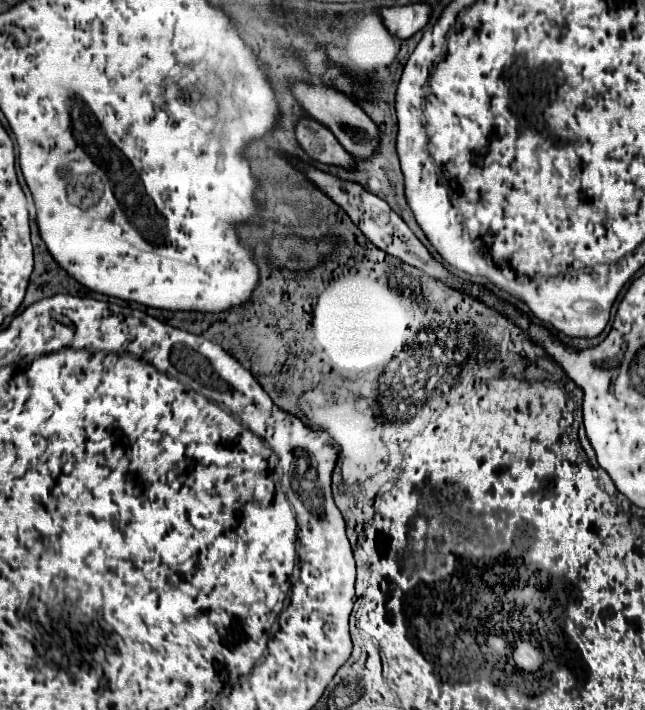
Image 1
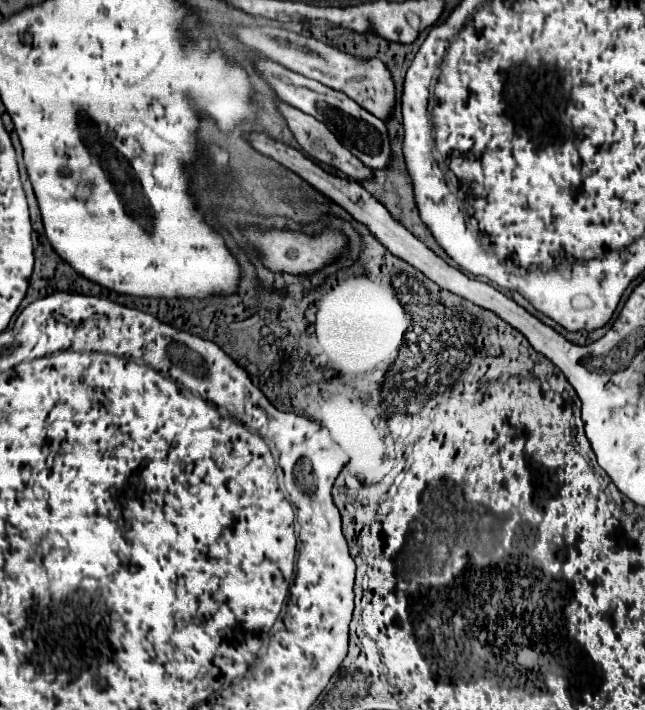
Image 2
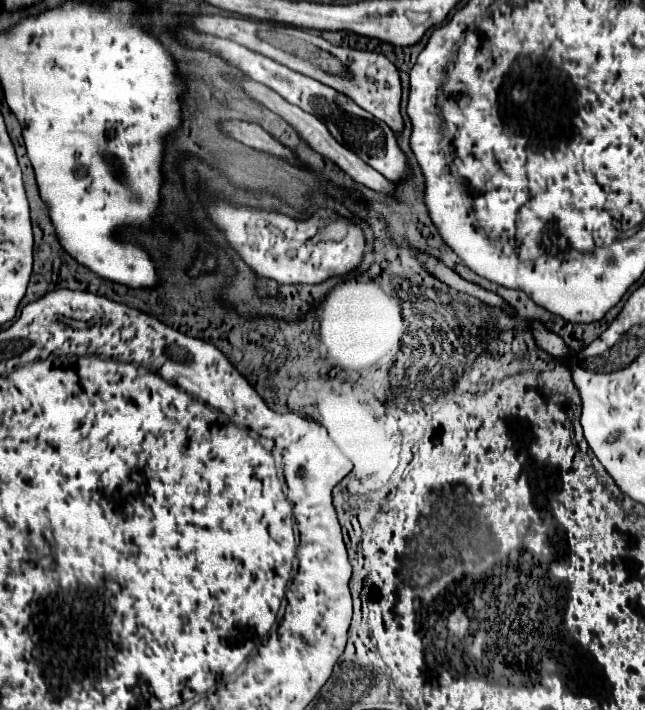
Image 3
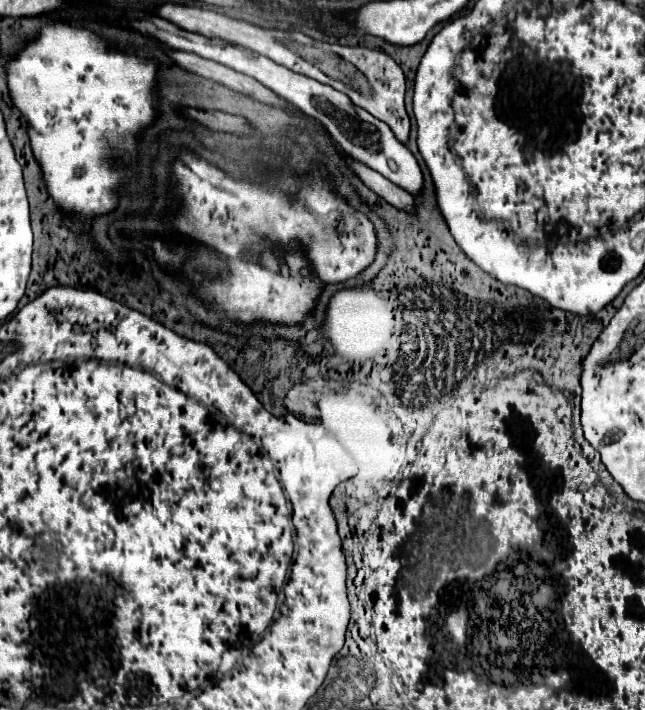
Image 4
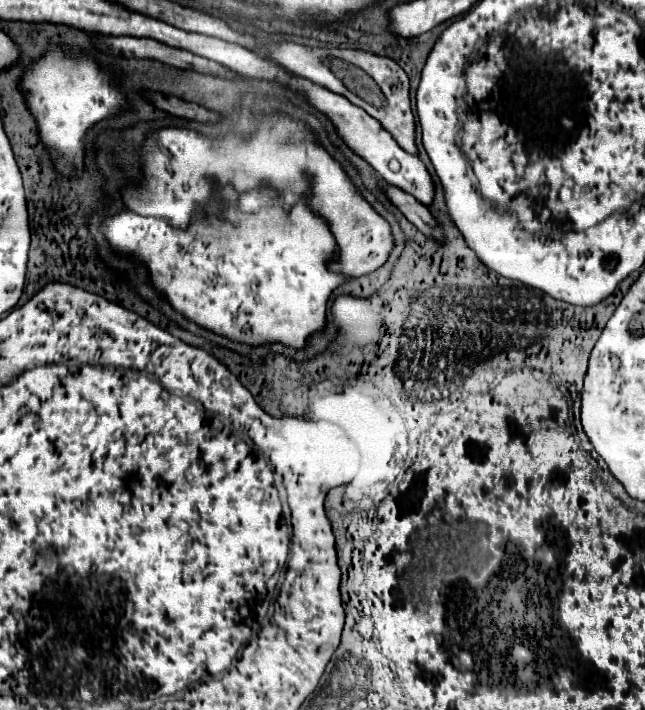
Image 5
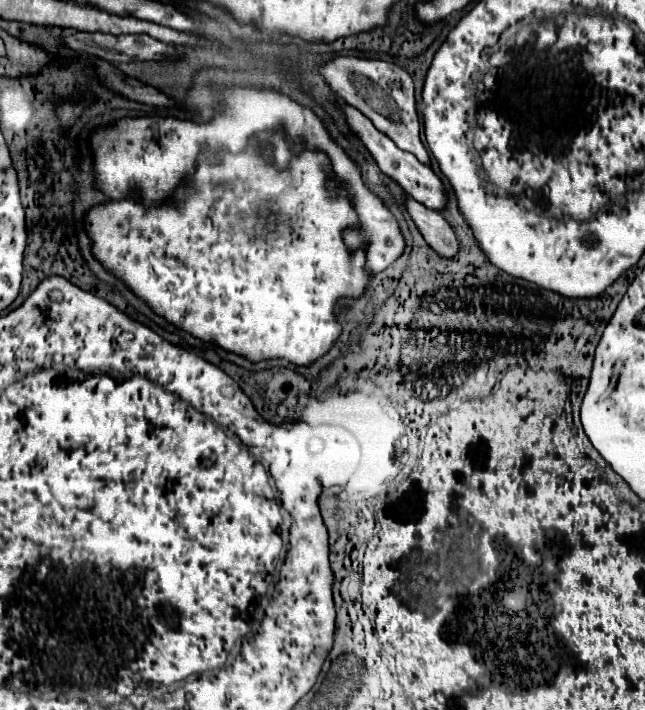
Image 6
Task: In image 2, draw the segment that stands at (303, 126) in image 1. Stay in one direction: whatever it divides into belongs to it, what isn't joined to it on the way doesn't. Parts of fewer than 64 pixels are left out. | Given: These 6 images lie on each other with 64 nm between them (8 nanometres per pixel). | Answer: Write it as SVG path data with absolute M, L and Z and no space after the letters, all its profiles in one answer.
M280 102L278 106L280 106L280 112L284 114L296 142L310 158L342 170L350 180L362 182L366 178L372 178L372 168L364 166L356 156L352 156L350 150L344 148L338 142L338 138L326 128L326 124L314 120L312 116L308 116L284 102Z

